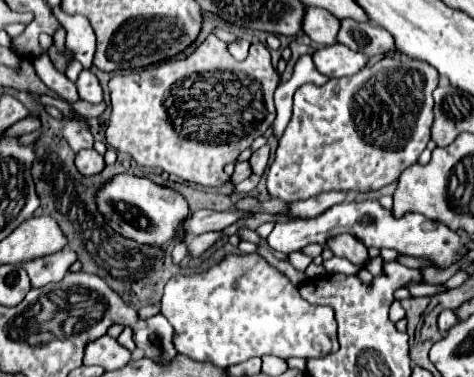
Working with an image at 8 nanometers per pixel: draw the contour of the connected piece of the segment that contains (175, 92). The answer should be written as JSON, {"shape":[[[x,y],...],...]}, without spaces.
{"shape":[[[210,35],[194,51],[186,53],[180,59],[172,57],[126,75],[114,75],[110,79],[108,87],[112,117],[110,127],[106,129],[106,143],[116,151],[132,155],[138,165],[160,167],[170,175],[200,185],[222,185],[224,165],[234,163],[236,157],[272,125],[276,117],[272,95],[280,81],[282,77],[272,65],[268,47],[264,43],[252,43],[250,55],[244,61],[236,63],[226,53],[222,41]]]}

